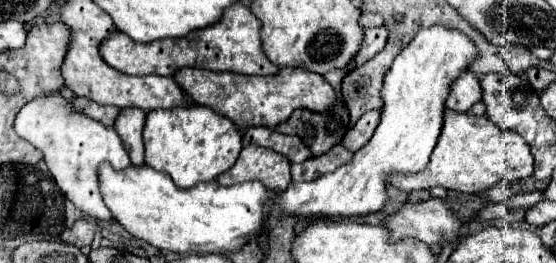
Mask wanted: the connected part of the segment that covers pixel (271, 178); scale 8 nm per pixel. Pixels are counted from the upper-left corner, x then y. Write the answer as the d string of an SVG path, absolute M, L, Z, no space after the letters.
M244 146L236 164L216 180L222 186L236 186L248 180L258 180L274 194L280 194L290 184L290 162L274 150L262 146Z

